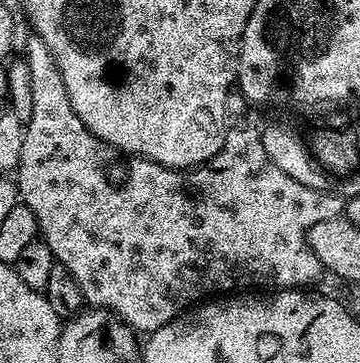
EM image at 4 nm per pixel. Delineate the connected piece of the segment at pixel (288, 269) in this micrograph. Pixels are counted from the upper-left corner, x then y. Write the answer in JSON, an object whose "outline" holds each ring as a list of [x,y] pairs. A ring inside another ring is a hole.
{"outline":[[[37,36],[30,37],[24,51],[24,60],[28,64],[28,72],[32,72],[32,118],[24,123],[22,131],[22,147],[16,171],[18,197],[21,205],[32,208],[41,241],[48,244],[48,248],[54,254],[54,261],[64,264],[68,272],[72,272],[76,284],[80,284],[83,299],[91,307],[109,310],[111,314],[118,315],[131,330],[139,335],[149,336],[155,330],[164,328],[164,324],[168,324],[179,314],[211,296],[222,296],[227,292],[242,292],[247,288],[310,288],[313,287],[310,286],[313,282],[321,280],[324,267],[319,262],[298,261],[301,260],[302,253],[304,255],[307,253],[306,233],[312,228],[312,224],[320,224],[320,220],[339,217],[344,210],[343,199],[333,192],[325,194],[325,189],[322,188],[307,188],[305,184],[292,180],[292,176],[288,176],[281,168],[276,168],[276,164],[268,160],[268,152],[264,152],[264,142],[257,129],[253,130],[250,126],[231,125],[215,158],[188,170],[170,170],[167,166],[149,162],[146,158],[116,156],[114,147],[101,142],[83,124],[80,116],[76,116],[76,108],[72,108],[68,100],[64,80],[60,76],[58,65],[48,44],[44,44],[44,40],[40,40]]]}

